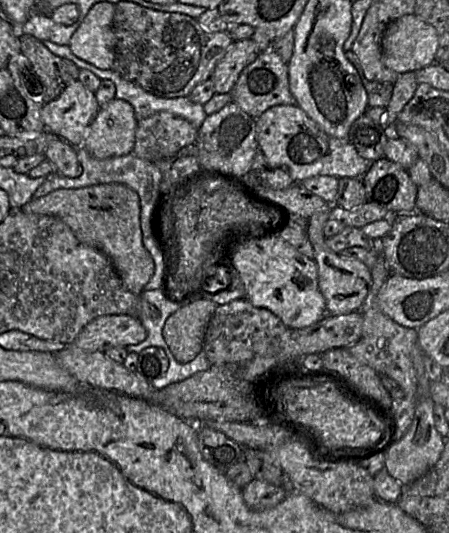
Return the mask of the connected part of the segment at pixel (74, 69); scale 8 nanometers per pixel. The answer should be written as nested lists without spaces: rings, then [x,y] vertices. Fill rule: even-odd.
[[[18,35],[23,55],[43,85],[42,103],[56,99],[72,82],[78,80],[80,69],[70,60],[54,55],[33,35]]]

